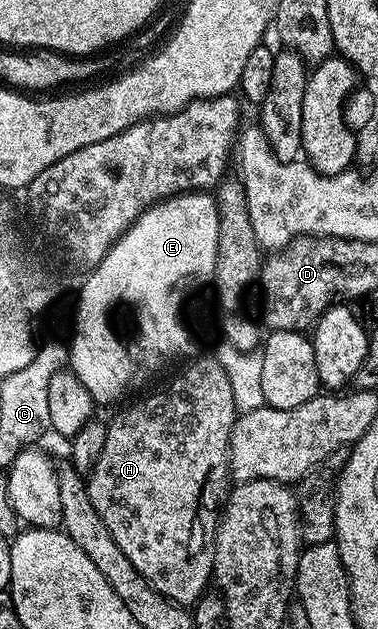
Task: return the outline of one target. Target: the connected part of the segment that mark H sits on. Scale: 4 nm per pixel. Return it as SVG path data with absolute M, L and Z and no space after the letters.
M212 355L205 356L202 360L197 360L194 364L189 364L182 370L181 376L177 376L170 382L169 388L162 392L157 392L154 396L149 396L146 400L141 400L138 404L133 404L130 408L125 408L114 420L108 421L107 442L103 446L103 454L99 456L92 472L88 473L87 483L89 486L89 497L91 506L99 510L99 518L103 518L103 526L111 530L111 538L127 554L127 559L131 561L131 566L143 574L143 578L155 591L166 596L168 600L182 606L196 605L202 596L206 595L213 578L213 559L215 558L215 525L219 520L219 500L213 496L224 497L227 488L221 485L221 475L229 472L229 443L233 427L237 421L239 410L235 406L235 397L231 395L231 382L227 379L227 370Z

